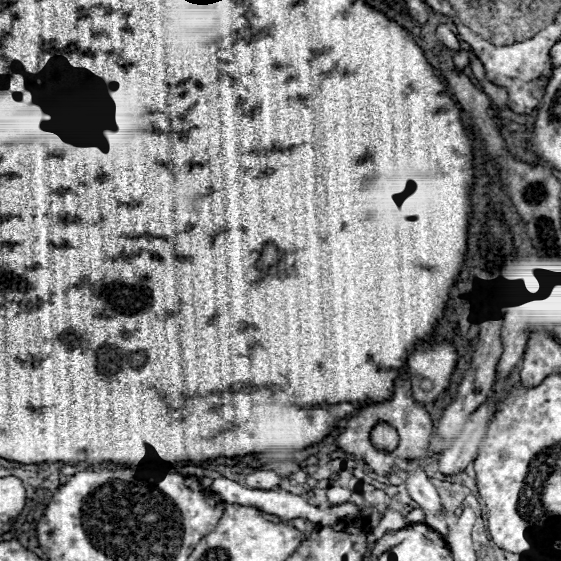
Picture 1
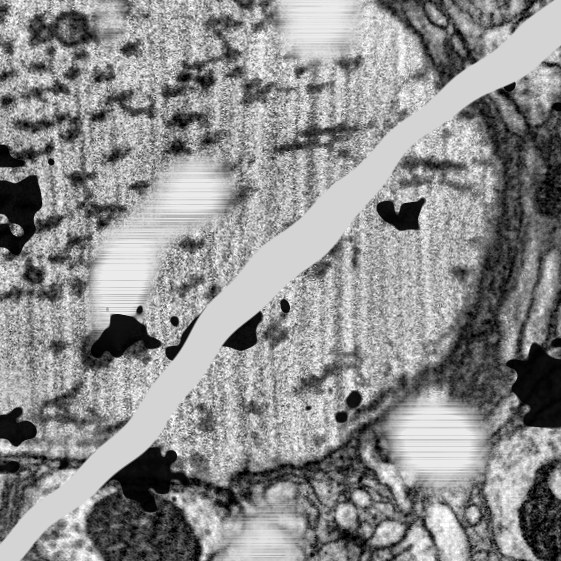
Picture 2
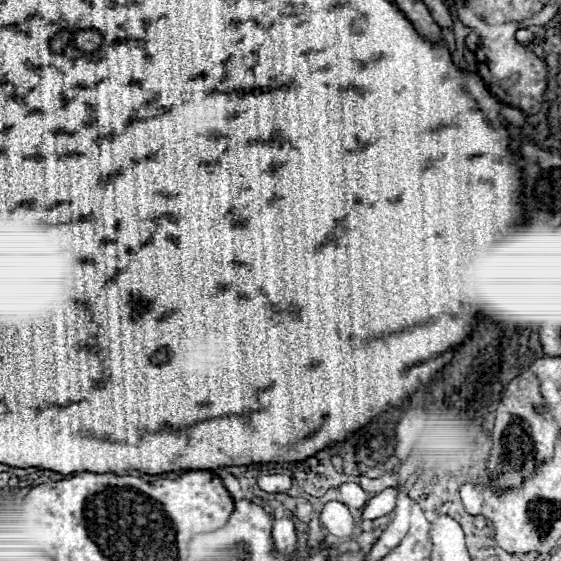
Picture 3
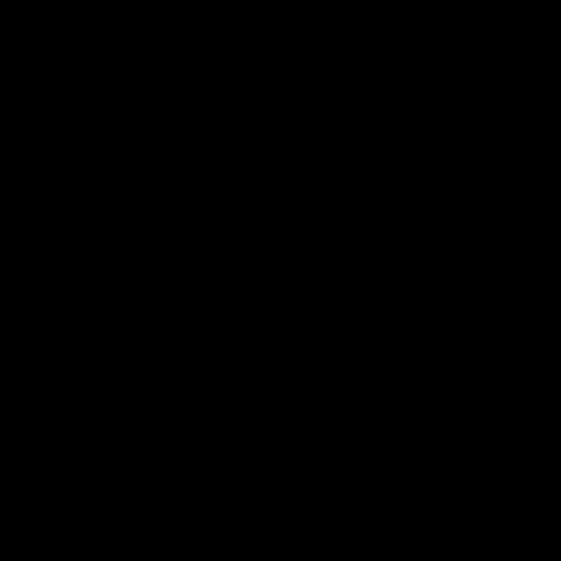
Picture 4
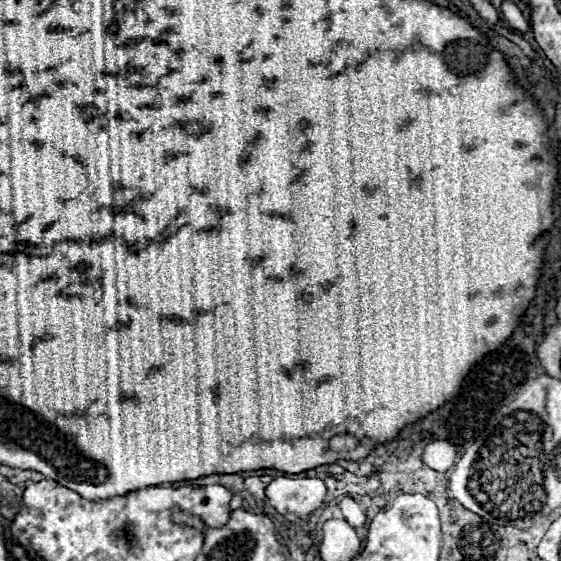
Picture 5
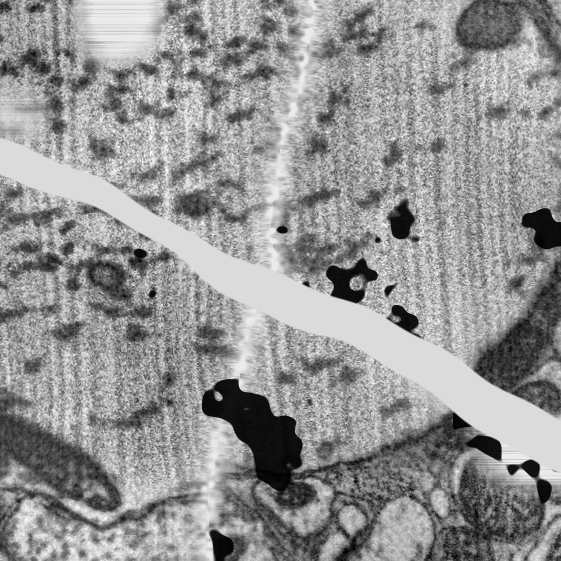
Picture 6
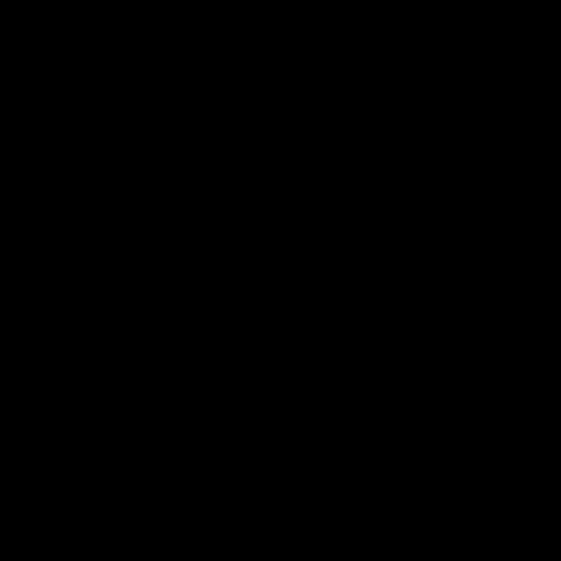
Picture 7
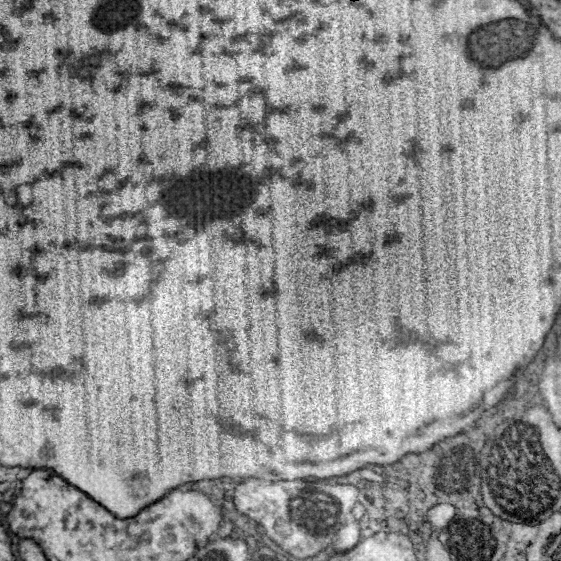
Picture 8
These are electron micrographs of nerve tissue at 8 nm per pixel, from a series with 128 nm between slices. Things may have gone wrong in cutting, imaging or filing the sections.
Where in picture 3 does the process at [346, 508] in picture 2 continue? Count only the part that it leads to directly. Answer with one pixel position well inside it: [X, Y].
[336, 515]

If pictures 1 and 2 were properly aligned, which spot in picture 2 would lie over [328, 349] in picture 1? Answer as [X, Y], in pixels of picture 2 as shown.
[335, 357]

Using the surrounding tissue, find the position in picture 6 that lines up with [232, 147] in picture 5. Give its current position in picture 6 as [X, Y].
[237, 143]

